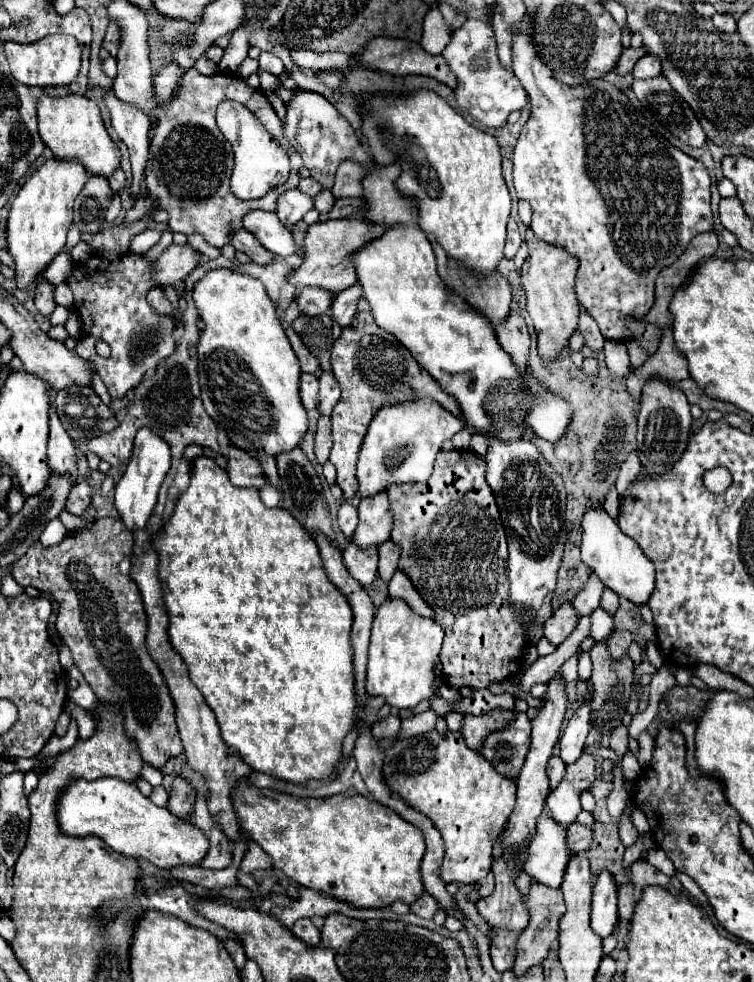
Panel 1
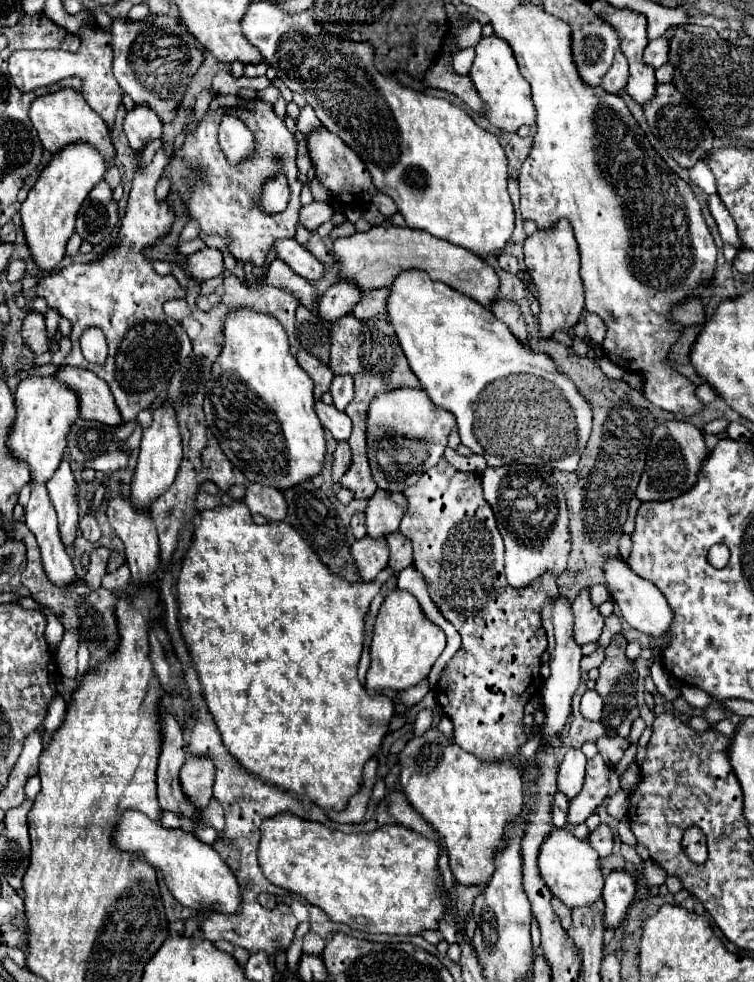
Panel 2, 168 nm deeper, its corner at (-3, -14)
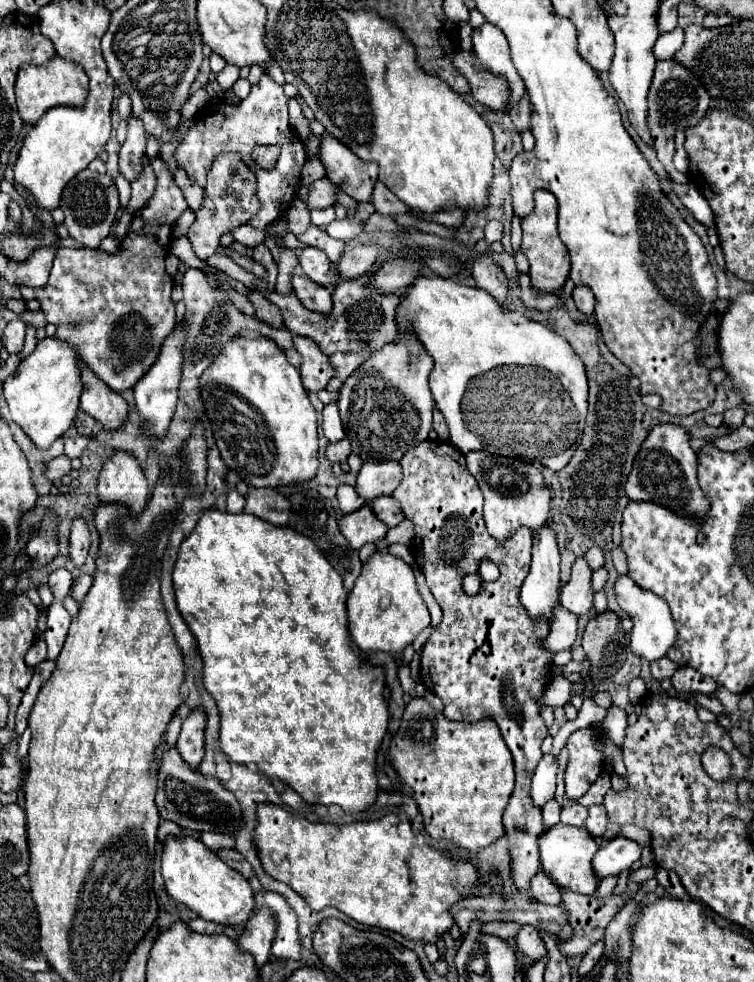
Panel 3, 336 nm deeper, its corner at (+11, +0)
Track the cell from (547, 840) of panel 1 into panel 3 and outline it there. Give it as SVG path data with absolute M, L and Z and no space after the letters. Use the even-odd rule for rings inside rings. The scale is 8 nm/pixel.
M558 823L556 827L548 829L538 837L540 845L540 861L542 861L542 871L562 889L562 891L574 891L574 893L584 893L584 895L594 895L598 887L598 877L592 867L592 857L598 851L598 843L594 837L588 833L586 827L572 827Z

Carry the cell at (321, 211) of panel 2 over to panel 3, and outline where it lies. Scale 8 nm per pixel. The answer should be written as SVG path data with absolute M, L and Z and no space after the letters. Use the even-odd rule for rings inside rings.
M318 179L310 185L308 209L324 209L336 203L336 185L330 179Z

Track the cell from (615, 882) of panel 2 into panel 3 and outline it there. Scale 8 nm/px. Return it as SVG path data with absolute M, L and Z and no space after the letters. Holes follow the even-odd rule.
M616 835L594 855L596 875L600 879L608 875L620 875L624 869L632 867L634 861L640 859L640 853L642 853L642 847L636 841L624 835Z

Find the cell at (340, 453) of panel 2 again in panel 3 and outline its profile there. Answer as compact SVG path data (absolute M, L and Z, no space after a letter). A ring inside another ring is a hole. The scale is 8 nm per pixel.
M346 439L338 441L338 443L330 443L326 449L326 457L332 463L344 463L348 459L348 455L350 455L350 443Z

